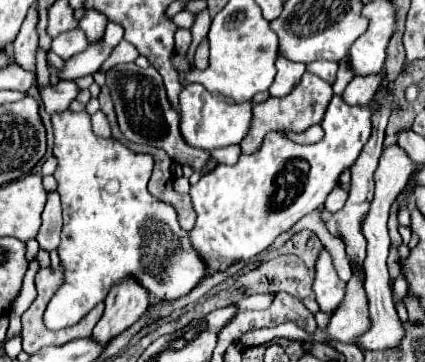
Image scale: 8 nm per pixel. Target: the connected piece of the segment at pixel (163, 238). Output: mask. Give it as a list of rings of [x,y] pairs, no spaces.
[[[65,111],[61,115],[53,115],[51,117],[53,121],[53,135],[55,135],[55,141],[53,141],[53,155],[59,159],[59,165],[57,165],[57,171],[53,173],[53,177],[57,179],[57,193],[61,195],[61,203],[63,203],[63,231],[61,231],[61,245],[59,245],[59,259],[65,267],[65,285],[61,285],[61,289],[55,293],[55,297],[49,301],[47,305],[47,311],[45,311],[45,325],[47,329],[63,329],[63,327],[71,327],[75,323],[79,323],[83,319],[83,315],[87,315],[99,301],[105,299],[109,287],[123,279],[125,275],[133,275],[149,293],[153,293],[157,299],[179,299],[183,295],[187,295],[195,285],[197,281],[201,279],[203,275],[203,261],[201,257],[191,249],[191,243],[187,239],[187,231],[183,231],[179,225],[177,225],[177,215],[175,215],[175,209],[163,201],[157,201],[155,197],[151,197],[151,193],[147,191],[147,181],[151,177],[151,171],[153,171],[153,159],[149,155],[141,155],[141,153],[133,153],[129,151],[123,143],[119,143],[117,139],[101,139],[101,137],[95,137],[93,131],[91,131],[91,121],[89,121],[89,115],[87,111],[83,113],[71,113],[71,111]]]

